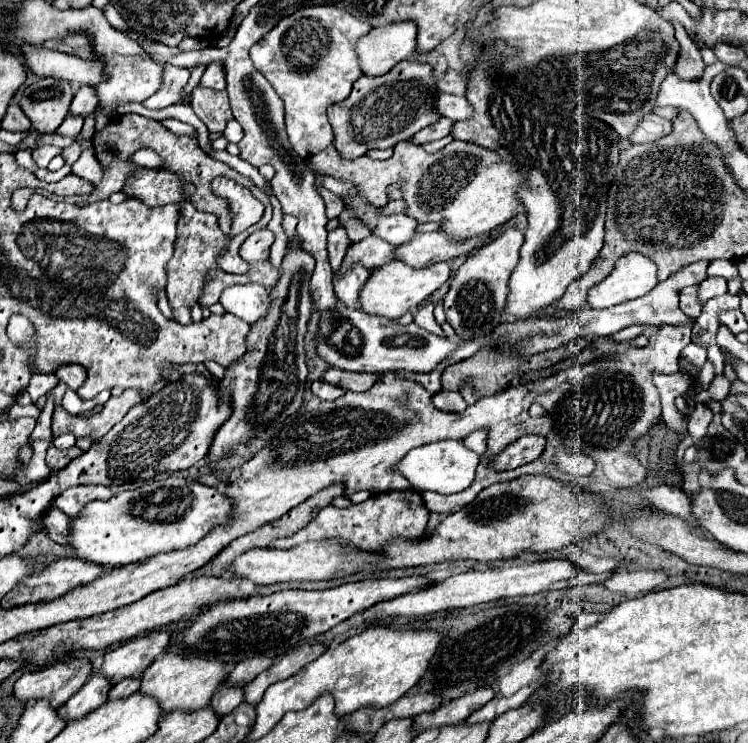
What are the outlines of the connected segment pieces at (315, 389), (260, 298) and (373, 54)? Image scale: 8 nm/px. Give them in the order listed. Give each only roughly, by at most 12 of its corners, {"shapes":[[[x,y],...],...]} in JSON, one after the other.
{"shapes":[[[312,382],[312,394],[320,400],[336,400],[344,394],[342,388]],[[262,284],[222,292],[226,312],[254,324],[266,316],[270,294]],[[412,20],[356,42],[364,74],[382,76],[416,54]]]}

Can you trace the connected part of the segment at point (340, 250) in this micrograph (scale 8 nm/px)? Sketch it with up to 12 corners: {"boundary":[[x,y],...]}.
{"boundary":[[344,226],[328,232],[326,250],[332,272],[338,272],[352,242]]}

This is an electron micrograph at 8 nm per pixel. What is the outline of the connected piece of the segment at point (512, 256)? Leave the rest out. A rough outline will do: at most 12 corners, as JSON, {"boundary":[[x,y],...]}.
{"boundary":[[508,228],[454,274],[446,322],[464,342],[500,326],[522,232]]}

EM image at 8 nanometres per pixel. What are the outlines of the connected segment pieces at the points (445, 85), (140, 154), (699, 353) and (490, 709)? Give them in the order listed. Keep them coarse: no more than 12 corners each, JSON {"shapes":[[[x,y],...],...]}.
{"shapes":[[[450,68],[436,84],[440,92],[466,96],[466,80]],[[150,148],[138,150],[128,162],[160,168],[164,160]],[[690,343],[682,357],[701,371],[707,360],[707,348]],[[496,698],[476,710],[466,724],[494,720]]]}

